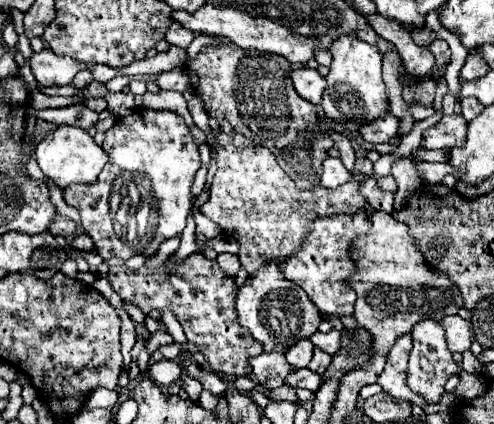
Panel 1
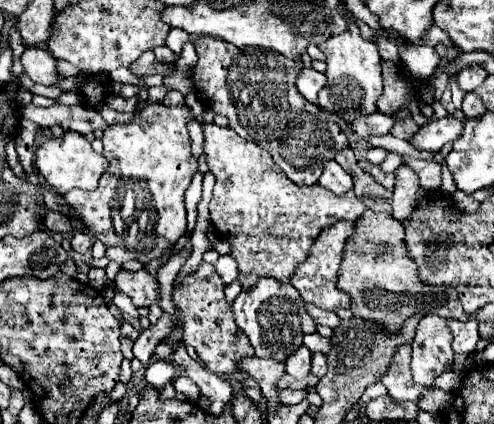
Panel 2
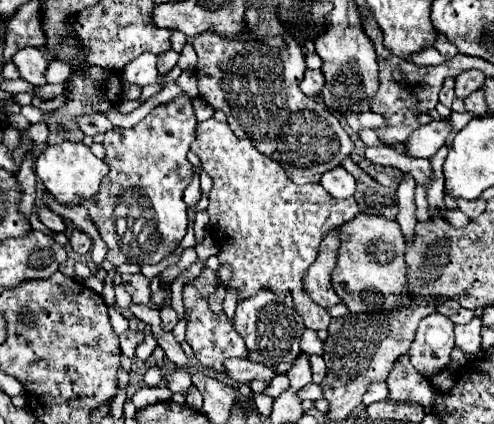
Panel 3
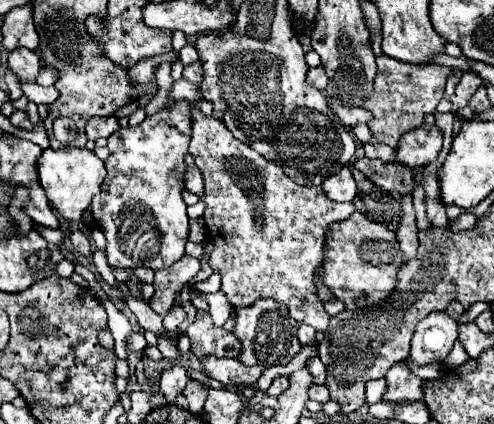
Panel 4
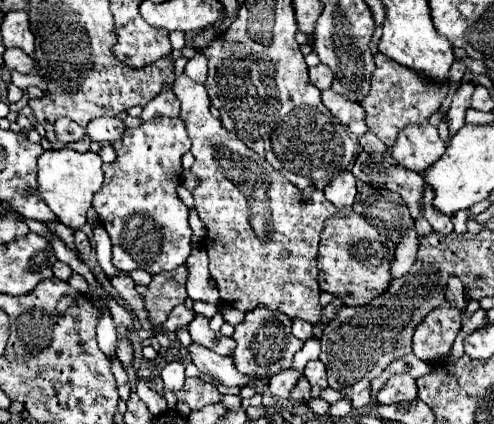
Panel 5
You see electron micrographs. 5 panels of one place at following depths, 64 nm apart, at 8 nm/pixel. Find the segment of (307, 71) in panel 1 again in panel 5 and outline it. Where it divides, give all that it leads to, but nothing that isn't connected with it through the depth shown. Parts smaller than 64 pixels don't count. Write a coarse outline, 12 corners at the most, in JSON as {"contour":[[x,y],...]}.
{"contour":[[328,66],[308,68],[310,82],[318,90],[332,86],[334,74]]}

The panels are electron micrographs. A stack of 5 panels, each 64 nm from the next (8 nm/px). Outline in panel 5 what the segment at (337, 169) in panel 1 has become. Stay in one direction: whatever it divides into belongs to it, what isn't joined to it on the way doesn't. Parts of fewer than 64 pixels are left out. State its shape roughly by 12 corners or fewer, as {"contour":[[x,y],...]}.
{"contour":[[342,172],[324,190],[328,202],[346,208],[356,202],[356,180]]}

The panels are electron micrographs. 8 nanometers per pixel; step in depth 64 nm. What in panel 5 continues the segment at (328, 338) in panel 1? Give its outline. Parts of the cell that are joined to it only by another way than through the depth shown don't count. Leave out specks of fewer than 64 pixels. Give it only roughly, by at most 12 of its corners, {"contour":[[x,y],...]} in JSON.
{"contour":[[292,318],[292,334],[306,342],[312,338],[312,324]]}

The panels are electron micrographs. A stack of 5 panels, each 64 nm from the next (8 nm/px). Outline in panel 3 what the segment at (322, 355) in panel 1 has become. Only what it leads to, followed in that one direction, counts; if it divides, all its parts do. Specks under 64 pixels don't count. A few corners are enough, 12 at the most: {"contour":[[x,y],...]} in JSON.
{"contour":[[310,356],[310,370],[314,382],[326,376],[322,356]]}

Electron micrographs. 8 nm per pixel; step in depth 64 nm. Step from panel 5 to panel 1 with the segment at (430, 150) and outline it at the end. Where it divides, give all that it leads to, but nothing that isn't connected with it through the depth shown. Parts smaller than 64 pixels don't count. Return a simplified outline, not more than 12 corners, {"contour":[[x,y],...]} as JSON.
{"contour":[[444,116],[422,132],[422,148],[464,144],[464,116]]}

